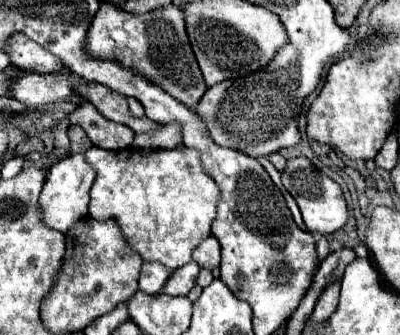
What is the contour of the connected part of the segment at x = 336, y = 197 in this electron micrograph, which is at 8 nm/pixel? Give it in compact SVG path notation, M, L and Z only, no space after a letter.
M291 158L291 160L287 160L285 172L281 172L281 180L283 180L283 186L287 188L287 192L299 204L303 220L305 220L305 226L307 226L309 232L333 234L333 232L341 230L347 224L349 210L347 210L341 186L335 184L323 172L319 172L307 158Z

